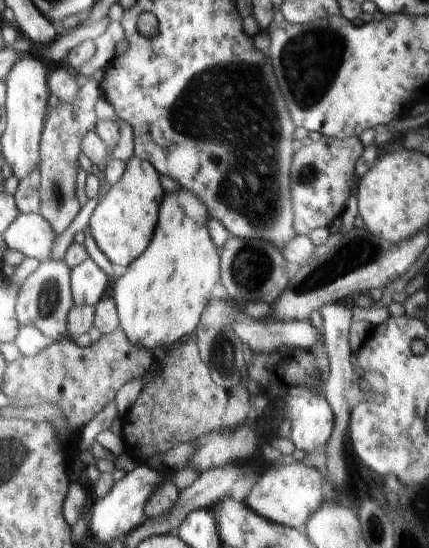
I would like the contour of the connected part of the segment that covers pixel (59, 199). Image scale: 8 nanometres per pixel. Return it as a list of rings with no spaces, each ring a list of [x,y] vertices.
[[[92,77],[85,85],[79,87],[73,102],[59,101],[57,109],[50,110],[46,118],[45,131],[41,134],[40,143],[40,187],[41,206],[39,214],[48,221],[56,234],[69,229],[74,218],[79,214],[80,203],[76,199],[76,161],[80,155],[82,139],[86,134],[96,131],[96,113],[94,105],[98,101],[98,82]]]

